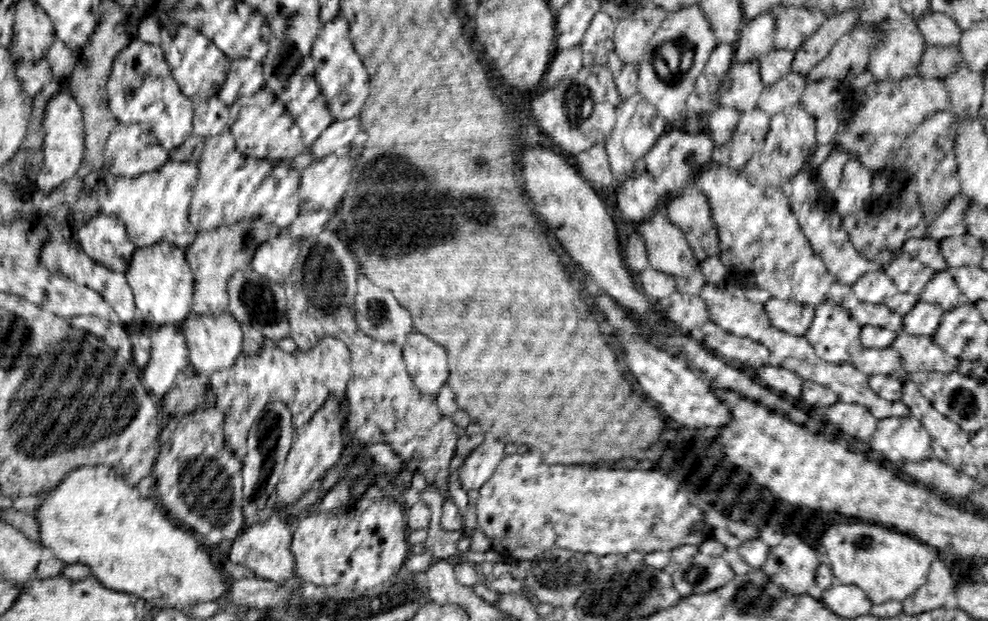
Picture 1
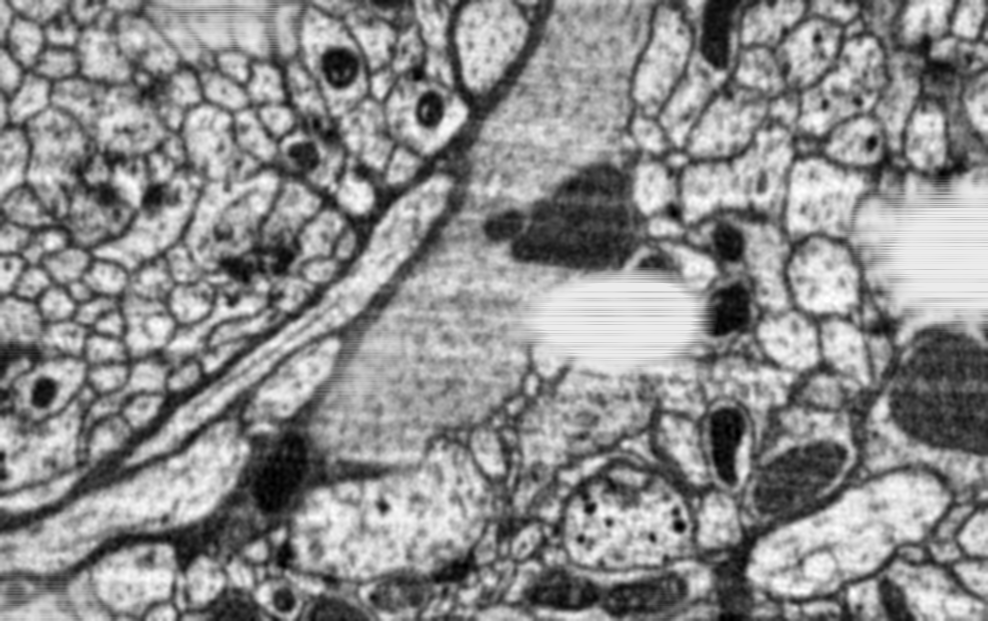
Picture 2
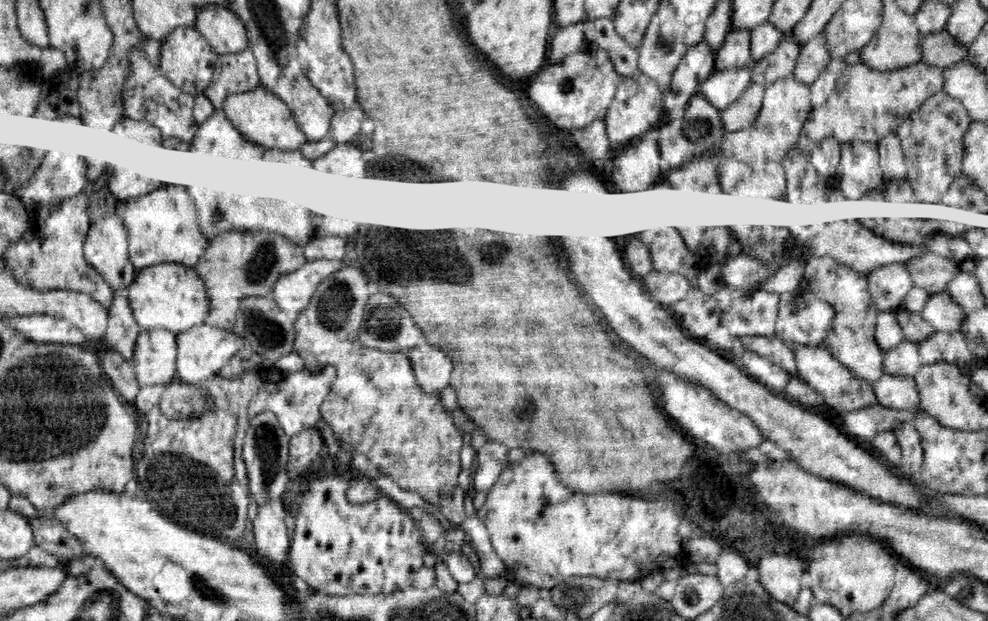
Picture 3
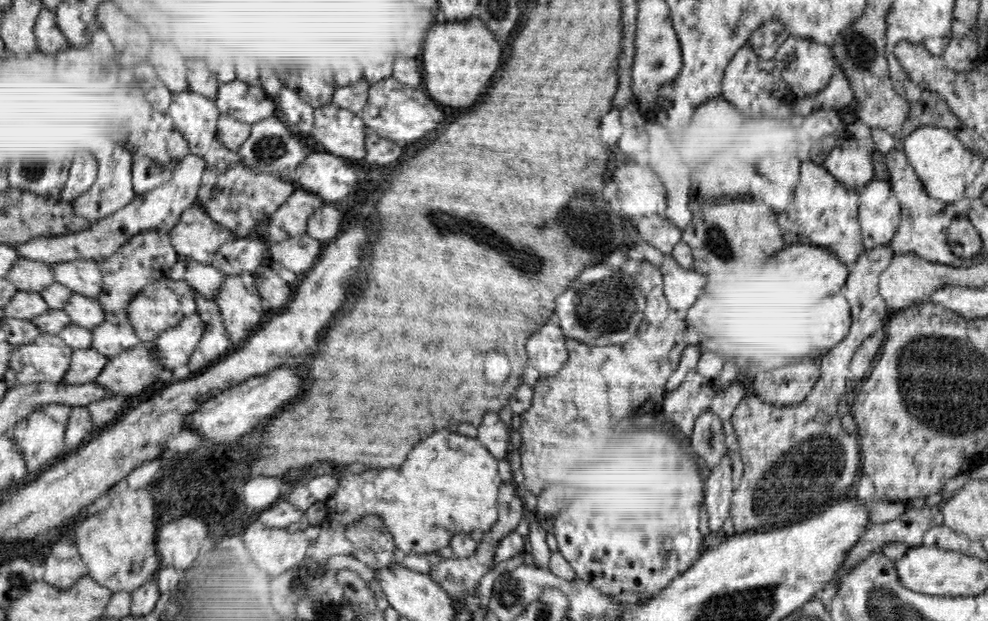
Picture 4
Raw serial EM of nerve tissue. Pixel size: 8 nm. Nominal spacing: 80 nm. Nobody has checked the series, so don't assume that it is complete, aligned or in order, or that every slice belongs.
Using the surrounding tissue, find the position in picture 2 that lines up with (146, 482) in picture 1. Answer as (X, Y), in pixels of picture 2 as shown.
(860, 474)

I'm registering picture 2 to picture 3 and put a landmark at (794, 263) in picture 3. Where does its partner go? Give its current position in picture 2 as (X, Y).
(191, 256)

